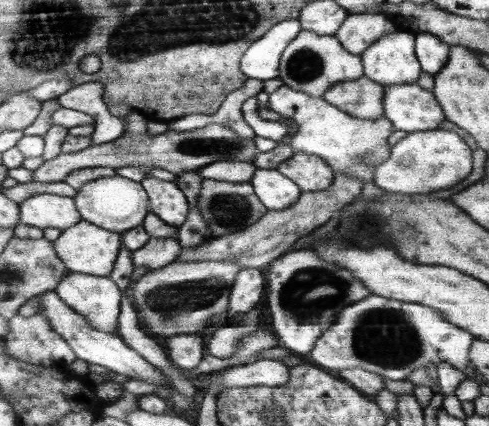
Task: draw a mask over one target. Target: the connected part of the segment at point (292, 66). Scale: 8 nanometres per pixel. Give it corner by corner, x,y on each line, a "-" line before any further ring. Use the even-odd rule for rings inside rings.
301,30
284,49
279,62
279,77
284,85
297,91
321,97
338,81
353,81
364,76
361,55
347,51
335,35
321,35
311,30

